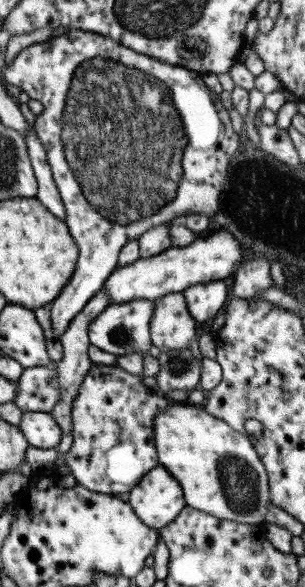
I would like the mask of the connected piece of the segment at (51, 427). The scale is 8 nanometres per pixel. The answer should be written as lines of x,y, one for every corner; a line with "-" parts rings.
22,412
17,426
27,444
38,449
55,448
63,435
50,412

